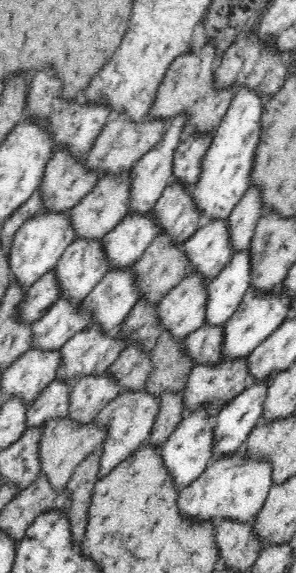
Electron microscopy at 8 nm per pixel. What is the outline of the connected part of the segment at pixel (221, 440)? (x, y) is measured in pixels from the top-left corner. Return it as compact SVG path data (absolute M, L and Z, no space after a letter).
M272 374L266 378L252 378L252 384L246 386L238 396L224 404L216 414L216 450L214 456L230 454L238 448L244 448L252 428L264 416L264 404L268 398L268 388Z

